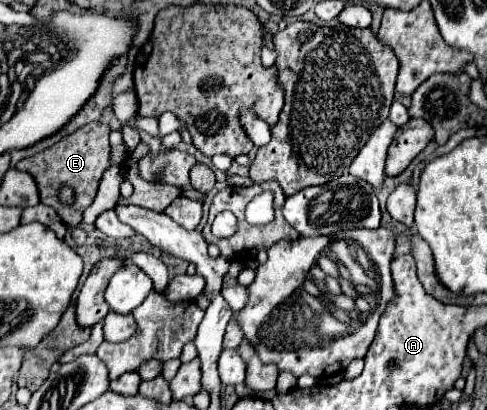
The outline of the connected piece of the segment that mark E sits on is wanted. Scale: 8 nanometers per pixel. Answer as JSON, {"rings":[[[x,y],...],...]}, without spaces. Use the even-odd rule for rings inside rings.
{"rings":[[[89,123],[83,129],[79,129],[77,133],[59,141],[55,147],[47,149],[47,153],[43,151],[43,153],[37,153],[35,157],[19,161],[17,169],[27,171],[35,179],[35,183],[39,187],[39,197],[43,197],[41,199],[43,205],[53,207],[65,225],[77,227],[83,219],[83,211],[93,203],[99,181],[101,181],[103,173],[109,169],[109,165],[111,165],[109,127],[105,123]],[[45,157],[47,157],[47,169],[45,169]],[[63,185],[69,185],[75,189],[75,205],[71,205],[71,207],[59,203],[57,193]]]}

